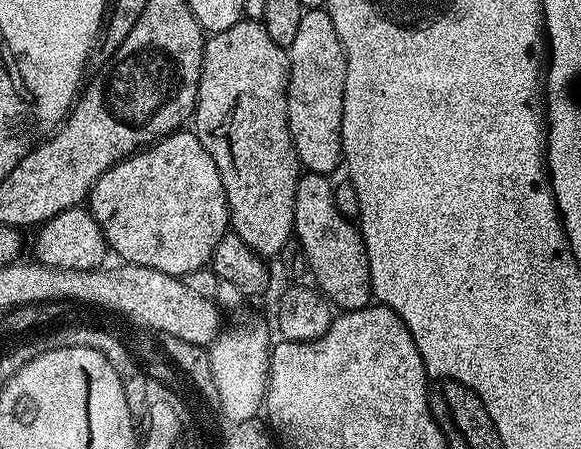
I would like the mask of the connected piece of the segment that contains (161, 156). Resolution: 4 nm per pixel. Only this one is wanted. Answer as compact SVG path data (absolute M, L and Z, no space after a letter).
M185 128L175 134L168 134L103 172L89 193L87 209L99 224L108 249L112 253L114 250L120 261L130 262L133 266L155 268L174 276L183 276L187 272L195 272L201 266L209 266L215 244L219 244L219 240L230 229L229 202L225 198L219 168L215 168L211 152L199 144L196 133Z

